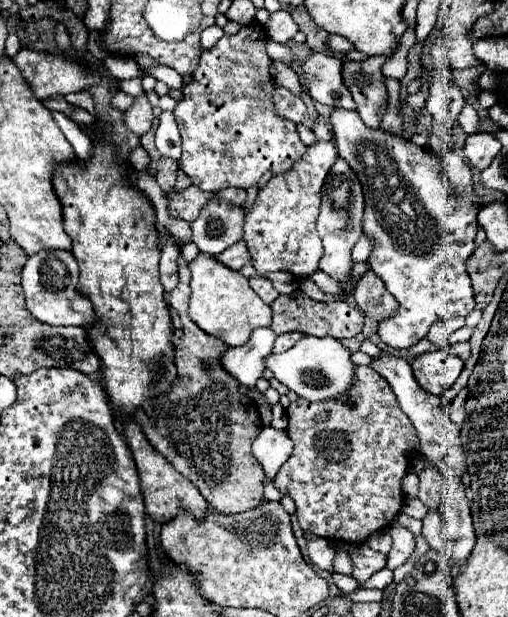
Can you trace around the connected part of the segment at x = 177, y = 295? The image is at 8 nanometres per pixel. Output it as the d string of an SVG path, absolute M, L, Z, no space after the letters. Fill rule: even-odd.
M179 254L177 258L177 264L179 264L179 282L175 286L175 290L171 292L169 296L169 304L179 312L179 318L181 322L191 322L189 314L187 314L187 308L189 308L189 278L191 278L191 272L187 268L187 262L183 258L183 254Z

